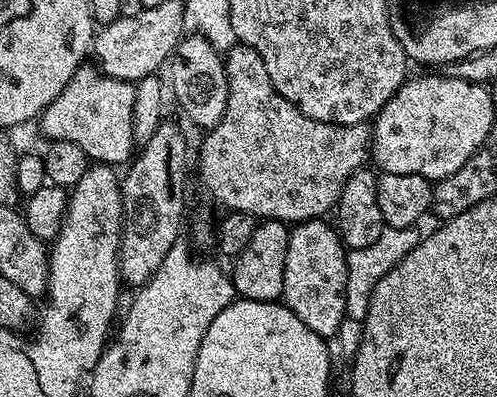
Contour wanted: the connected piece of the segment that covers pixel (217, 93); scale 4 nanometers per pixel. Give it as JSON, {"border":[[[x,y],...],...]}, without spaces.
{"border":[[[187,34],[179,41],[175,51],[171,54],[169,69],[171,68],[171,84],[169,80],[169,92],[175,95],[179,108],[202,130],[215,128],[221,122],[227,105],[227,70],[224,57],[214,48],[205,37],[201,35]]]}

